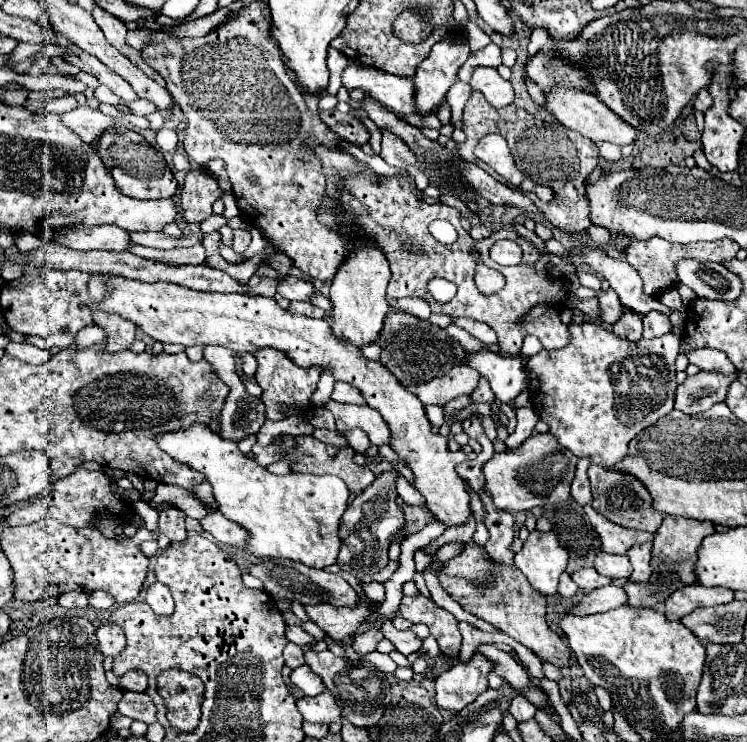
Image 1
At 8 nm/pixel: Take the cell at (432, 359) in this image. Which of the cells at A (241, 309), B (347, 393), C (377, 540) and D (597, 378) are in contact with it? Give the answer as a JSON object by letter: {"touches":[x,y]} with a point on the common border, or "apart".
{"A":{"touches":[393,374]},"B":"apart","C":"apart","D":"apart"}

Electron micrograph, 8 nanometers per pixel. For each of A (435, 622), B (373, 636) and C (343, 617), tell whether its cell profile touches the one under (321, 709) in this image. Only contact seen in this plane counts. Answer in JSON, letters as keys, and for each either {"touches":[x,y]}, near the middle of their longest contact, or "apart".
{"A":"apart","B":"apart","C":"apart"}

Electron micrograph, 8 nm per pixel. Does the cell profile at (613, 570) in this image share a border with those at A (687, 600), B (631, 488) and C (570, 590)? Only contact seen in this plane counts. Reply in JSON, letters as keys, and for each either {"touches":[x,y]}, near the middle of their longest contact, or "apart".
{"A":"apart","B":"apart","C":"apart"}

